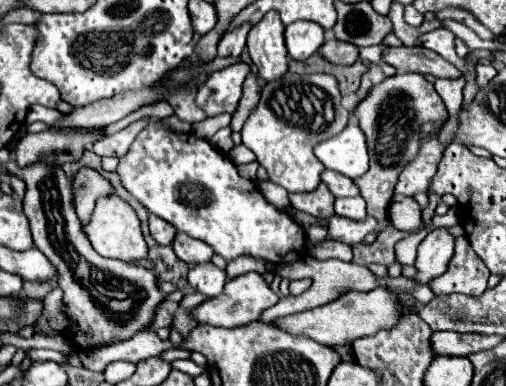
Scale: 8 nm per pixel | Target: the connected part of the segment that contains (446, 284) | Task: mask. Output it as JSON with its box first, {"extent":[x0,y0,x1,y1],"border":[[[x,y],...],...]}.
{"extent":[430,246,482,296],"border":[[[456,246],[454,256],[448,264],[448,272],[444,276],[438,276],[430,282],[430,288],[434,294],[468,294],[468,296],[480,296],[482,292],[474,292],[474,264],[476,262],[462,262],[462,246]]]}

